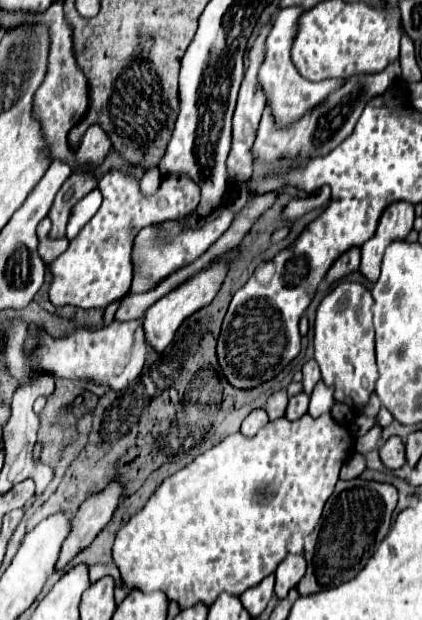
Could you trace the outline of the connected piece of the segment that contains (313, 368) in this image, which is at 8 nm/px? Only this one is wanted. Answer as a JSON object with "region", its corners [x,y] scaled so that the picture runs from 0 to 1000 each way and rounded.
{"region":[[[737,579],[732,585],[723,585],[718,592],[718,631],[727,637],[742,634],[742,624],[751,621],[751,615],[761,611],[761,602],[756,602],[756,589]]]}

